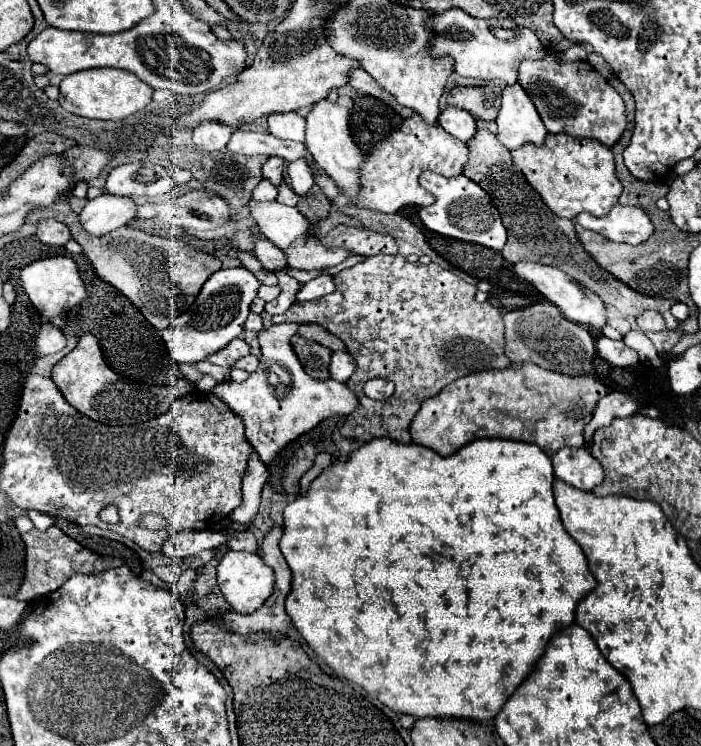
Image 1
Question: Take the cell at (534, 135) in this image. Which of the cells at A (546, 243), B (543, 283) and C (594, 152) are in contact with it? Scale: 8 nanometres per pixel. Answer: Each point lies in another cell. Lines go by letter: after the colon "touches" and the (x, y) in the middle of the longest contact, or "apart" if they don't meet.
A: touches (501, 143)
B: apart
C: touches (532, 143)

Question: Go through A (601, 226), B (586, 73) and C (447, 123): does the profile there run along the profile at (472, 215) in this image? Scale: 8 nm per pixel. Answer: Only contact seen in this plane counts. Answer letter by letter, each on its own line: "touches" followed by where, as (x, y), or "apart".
A: apart
B: apart
C: apart

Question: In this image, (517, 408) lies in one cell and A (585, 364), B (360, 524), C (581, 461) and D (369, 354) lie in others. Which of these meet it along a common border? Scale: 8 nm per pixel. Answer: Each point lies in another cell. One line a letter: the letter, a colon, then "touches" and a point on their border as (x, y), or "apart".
A: touches (549, 369)
B: touches (483, 438)
C: touches (568, 446)
D: touches (443, 388)

